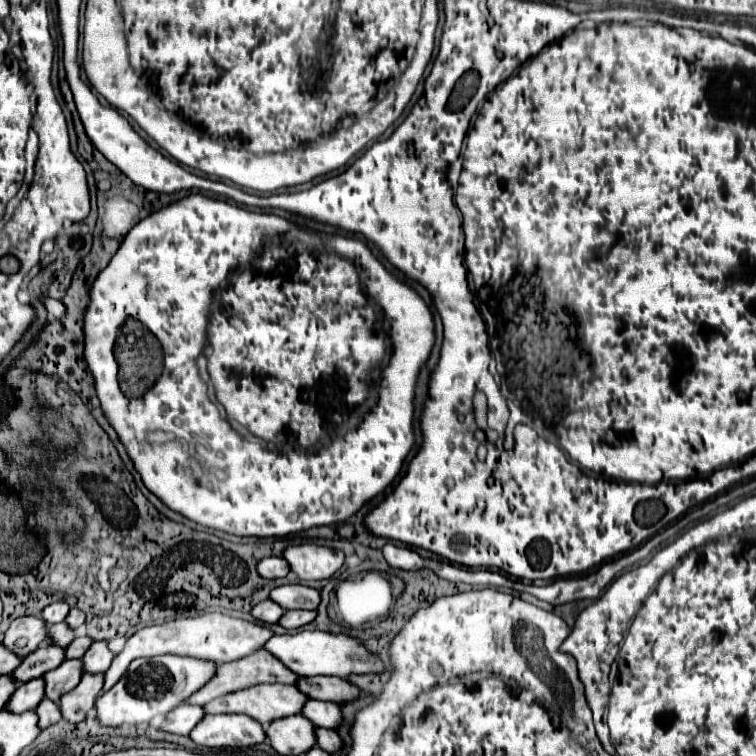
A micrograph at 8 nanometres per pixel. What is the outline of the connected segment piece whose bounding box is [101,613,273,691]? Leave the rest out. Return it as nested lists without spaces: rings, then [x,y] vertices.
[[[209,613],[209,615],[201,615],[201,617],[189,617],[189,619],[175,619],[163,625],[153,625],[153,627],[145,627],[137,633],[133,633],[123,651],[119,655],[115,655],[111,667],[105,673],[105,683],[101,691],[109,691],[119,679],[121,675],[127,671],[129,663],[137,657],[157,657],[157,655],[179,655],[179,657],[195,657],[195,659],[203,659],[203,661],[213,661],[213,663],[227,663],[233,659],[239,659],[243,655],[249,655],[253,651],[259,651],[263,647],[263,643],[271,637],[273,633],[259,625],[259,623],[249,623],[243,619],[235,619],[223,613]]]

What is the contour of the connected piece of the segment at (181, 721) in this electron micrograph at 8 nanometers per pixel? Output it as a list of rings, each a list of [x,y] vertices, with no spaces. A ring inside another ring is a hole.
[[[179,705],[179,707],[175,707],[173,711],[167,713],[167,717],[161,721],[159,729],[165,731],[165,733],[189,735],[191,727],[195,727],[203,715],[205,715],[205,713],[203,713],[201,707],[193,707],[193,705]]]

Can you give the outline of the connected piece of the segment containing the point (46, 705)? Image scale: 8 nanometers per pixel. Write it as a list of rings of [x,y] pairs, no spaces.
[[[43,699],[43,701],[37,705],[35,713],[37,713],[37,717],[39,717],[39,721],[37,721],[39,729],[47,729],[49,725],[53,725],[53,723],[57,723],[57,721],[61,719],[61,713],[59,713],[57,703],[53,703],[53,701],[49,701],[49,699]]]

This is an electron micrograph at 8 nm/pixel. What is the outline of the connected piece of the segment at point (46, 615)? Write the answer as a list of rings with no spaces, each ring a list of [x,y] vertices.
[[[53,603],[41,611],[41,619],[47,625],[55,625],[55,623],[61,623],[67,617],[67,613],[69,613],[67,603]]]

